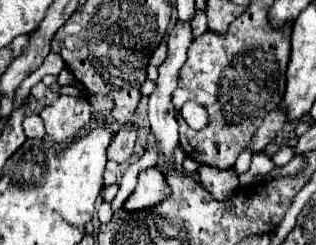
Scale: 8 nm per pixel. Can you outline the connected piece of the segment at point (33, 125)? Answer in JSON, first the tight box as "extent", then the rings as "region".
{"extent":[22,113,46,139],"region":[[[28,113],[24,117],[24,121],[22,121],[22,127],[24,127],[24,133],[26,133],[28,139],[32,139],[32,137],[44,137],[46,135],[44,123],[42,123],[42,119],[36,113]]]}

